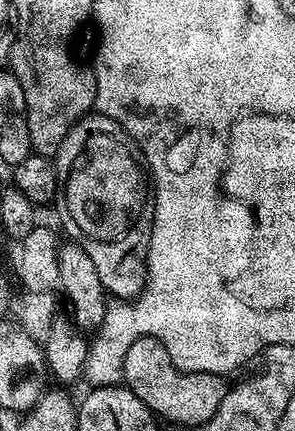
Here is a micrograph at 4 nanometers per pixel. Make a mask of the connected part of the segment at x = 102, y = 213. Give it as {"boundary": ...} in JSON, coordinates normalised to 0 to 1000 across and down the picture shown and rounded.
{"boundary":[[[332,262],[298,265],[247,290],[247,299],[234,299],[234,309],[220,318],[220,327],[207,327],[197,360],[183,362],[186,390],[193,392],[193,448],[186,450],[183,487],[200,487],[197,524],[214,524],[210,543],[224,548],[237,561],[261,566],[275,578],[288,578],[288,587],[329,624],[329,643],[342,652],[353,677],[366,687],[386,689],[403,698],[458,698],[485,682],[498,661],[498,606],[505,599],[505,575],[512,568],[512,524],[519,522],[519,503],[525,501],[525,448],[519,441],[519,418],[512,413],[512,392],[498,383],[498,369],[485,362],[481,346],[451,327],[451,318],[437,318],[437,309],[403,285],[386,285],[369,271]]]}

